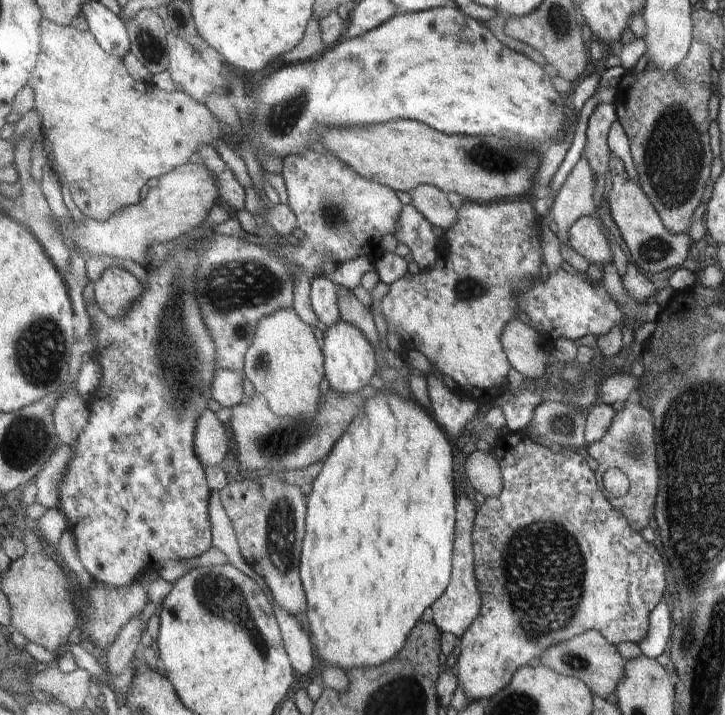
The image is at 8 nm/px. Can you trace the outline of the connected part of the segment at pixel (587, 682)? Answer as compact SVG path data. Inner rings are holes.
M589 630L575 638L569 638L565 642L545 648L539 654L537 663L551 668L562 676L577 678L591 692L592 696L596 695L605 699L607 695L615 692L617 682L621 682L625 661L617 653L615 646L609 644L599 632Z

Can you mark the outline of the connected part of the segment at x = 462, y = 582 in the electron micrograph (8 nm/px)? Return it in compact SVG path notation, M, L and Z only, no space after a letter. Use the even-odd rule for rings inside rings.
M465 493L457 494L457 542L454 545L455 551L452 558L454 565L452 582L445 594L432 606L434 615L432 622L440 628L442 634L455 634L459 639L462 639L472 628L482 605L482 599L477 590L477 580L473 573L473 520L476 512L472 501Z

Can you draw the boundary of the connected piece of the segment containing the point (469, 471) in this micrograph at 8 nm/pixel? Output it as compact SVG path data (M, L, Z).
M473 450L465 463L465 473L473 490L485 498L497 498L501 491L501 476L491 451Z

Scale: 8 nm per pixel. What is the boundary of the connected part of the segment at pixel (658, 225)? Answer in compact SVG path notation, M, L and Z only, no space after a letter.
M608 150L608 172L611 176L611 190L606 194L609 214L617 226L621 239L631 253L632 262L642 271L657 274L669 268L681 265L689 255L689 227L681 234L671 234L663 226L661 218L653 210L649 200L643 195L637 183L632 182L622 161Z

